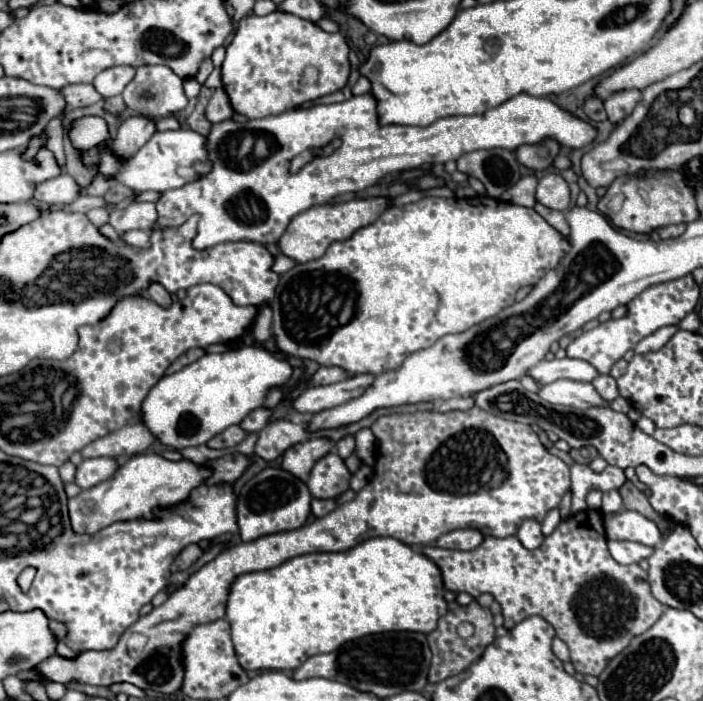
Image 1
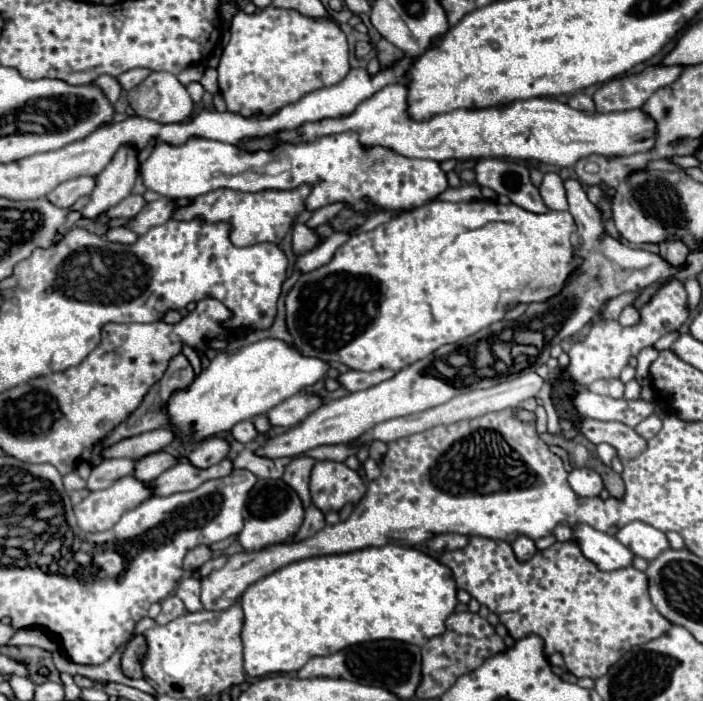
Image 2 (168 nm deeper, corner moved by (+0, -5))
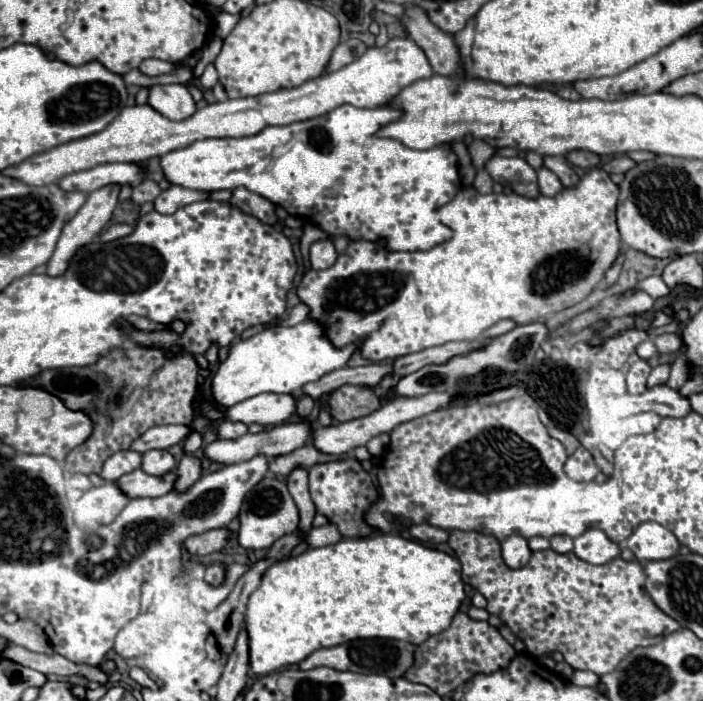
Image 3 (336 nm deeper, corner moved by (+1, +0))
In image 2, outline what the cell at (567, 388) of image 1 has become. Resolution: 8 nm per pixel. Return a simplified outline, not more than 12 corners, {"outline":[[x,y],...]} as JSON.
{"outline":[[589,390],[573,400],[593,420],[615,420],[635,428],[653,414],[645,400],[615,400]]}

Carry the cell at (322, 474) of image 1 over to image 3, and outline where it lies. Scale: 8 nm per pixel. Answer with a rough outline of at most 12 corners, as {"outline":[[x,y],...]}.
{"outline":[[354,457],[312,465],[316,511],[344,537],[368,537],[378,499]]}

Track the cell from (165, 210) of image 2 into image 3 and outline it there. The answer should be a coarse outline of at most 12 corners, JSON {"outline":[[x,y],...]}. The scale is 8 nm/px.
{"outline":[[172,185],[158,195],[154,209],[170,215],[206,193]]}

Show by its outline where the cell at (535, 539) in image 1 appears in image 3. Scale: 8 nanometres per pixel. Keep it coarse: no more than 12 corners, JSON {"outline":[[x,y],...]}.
{"outline":[[524,537],[502,541],[502,557],[512,569],[524,567],[532,551]]}

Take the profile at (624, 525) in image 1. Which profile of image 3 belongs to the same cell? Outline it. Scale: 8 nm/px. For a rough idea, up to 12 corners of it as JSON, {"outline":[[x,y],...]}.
{"outline":[[640,523],[626,539],[638,561],[674,557],[680,543],[660,523]]}

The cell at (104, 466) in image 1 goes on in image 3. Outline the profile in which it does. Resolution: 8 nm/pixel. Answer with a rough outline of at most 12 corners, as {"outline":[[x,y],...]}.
{"outline":[[134,451],[110,455],[100,471],[104,481],[116,481],[140,467]]}

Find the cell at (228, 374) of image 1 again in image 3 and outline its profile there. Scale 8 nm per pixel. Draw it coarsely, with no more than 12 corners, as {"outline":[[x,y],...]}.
{"outline":[[310,319],[230,347],[212,379],[228,409],[344,367]]}

